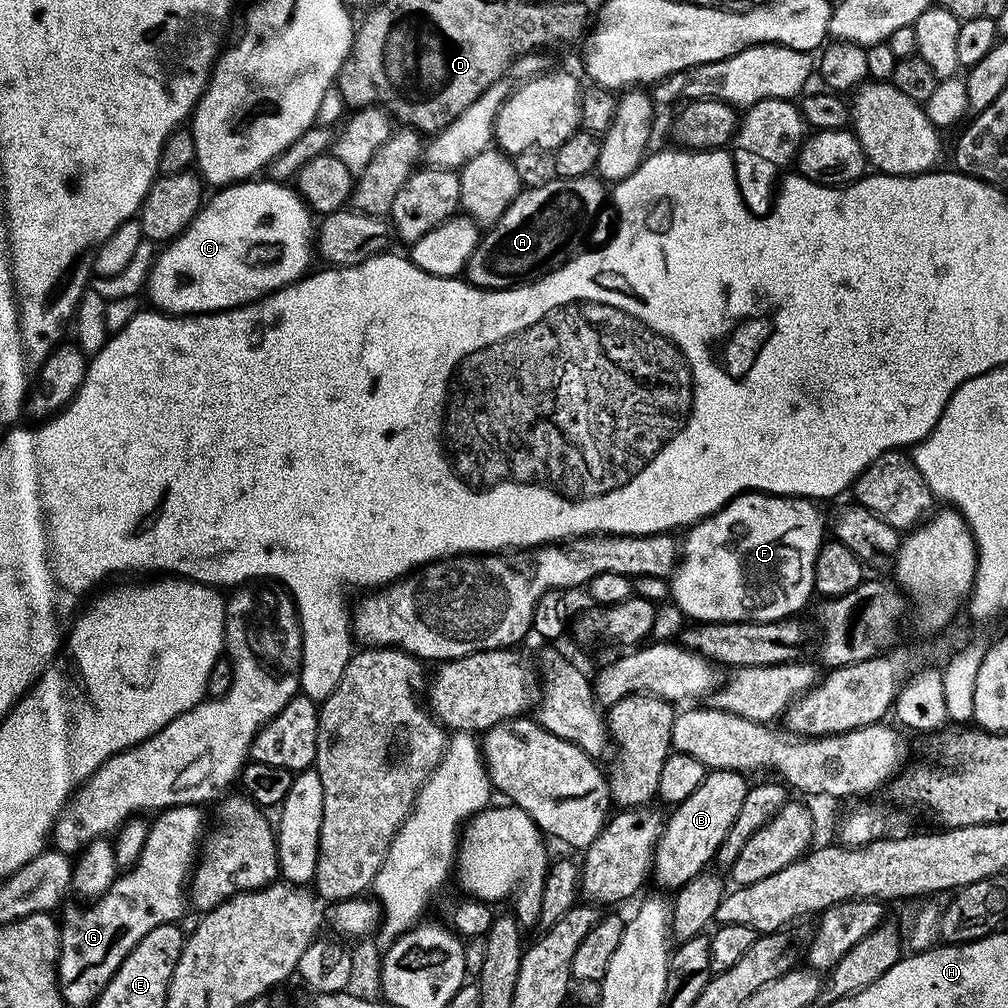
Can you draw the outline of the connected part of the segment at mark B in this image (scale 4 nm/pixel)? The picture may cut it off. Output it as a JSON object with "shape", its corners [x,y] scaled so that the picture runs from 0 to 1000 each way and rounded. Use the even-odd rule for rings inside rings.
{"shape":[[[703,765],[696,780],[685,788],[675,798],[666,803],[667,811],[662,811],[659,826],[651,837],[651,847],[647,851],[646,868],[649,877],[655,881],[670,883],[676,881],[685,871],[699,864],[707,856],[707,849],[712,843],[725,817],[732,810],[736,796],[744,778],[733,766]]]}

